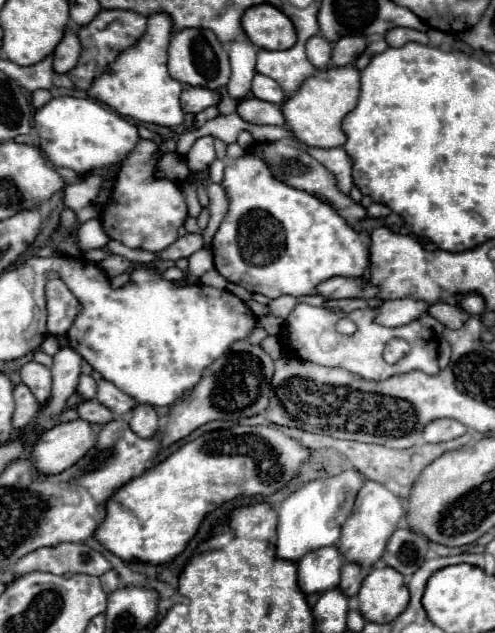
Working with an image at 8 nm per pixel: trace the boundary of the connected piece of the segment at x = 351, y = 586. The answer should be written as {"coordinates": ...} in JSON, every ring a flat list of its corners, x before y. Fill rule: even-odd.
{"coordinates":[[345,564,341,568,339,588,341,588,341,592,345,592,345,596,353,598,353,596,357,596,359,588,361,588,361,580,363,580,361,566,357,566,357,564]]}

